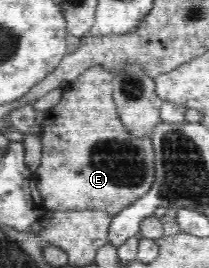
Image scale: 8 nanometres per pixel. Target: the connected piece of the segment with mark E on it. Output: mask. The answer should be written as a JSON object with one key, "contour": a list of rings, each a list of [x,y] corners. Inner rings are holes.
{"contour":[[[92,65],[88,67],[83,73],[80,73],[69,85],[64,89],[59,103],[46,112],[46,117],[42,122],[42,154],[40,166],[35,170],[38,177],[38,192],[42,195],[43,206],[47,210],[52,211],[77,211],[94,209],[99,211],[106,211],[106,213],[114,216],[121,210],[124,210],[127,206],[136,202],[143,194],[149,192],[150,188],[154,184],[154,147],[153,141],[150,137],[134,137],[134,134],[130,134],[126,126],[122,124],[120,115],[118,115],[117,106],[113,99],[113,89],[111,82],[114,74],[110,73],[106,67],[102,65]]]}

